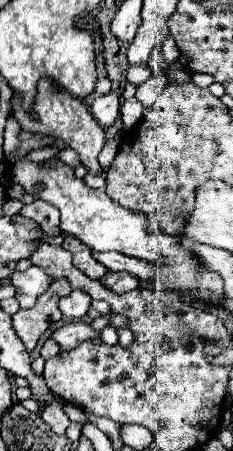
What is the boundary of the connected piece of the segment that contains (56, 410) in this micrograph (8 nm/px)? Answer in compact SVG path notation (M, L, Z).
M53 395L53 401L51 405L45 405L43 411L41 411L41 419L51 425L51 429L57 433L57 435L65 435L65 429L69 427L69 419L63 411L63 401L57 399L57 395Z

